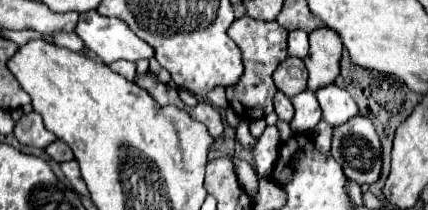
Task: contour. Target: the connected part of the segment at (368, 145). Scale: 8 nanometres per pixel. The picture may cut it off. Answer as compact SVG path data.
M356 116L334 130L332 156L344 174L360 186L370 186L380 178L382 144L374 124L364 116Z

